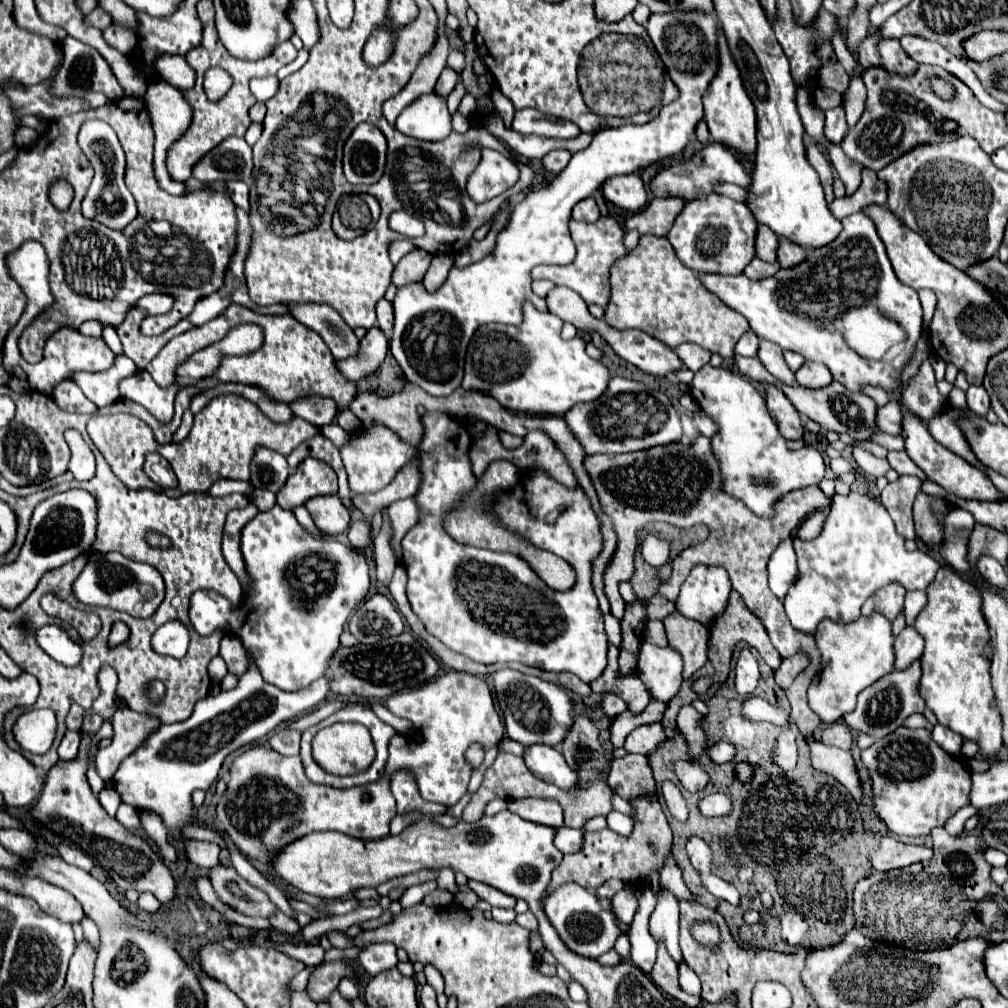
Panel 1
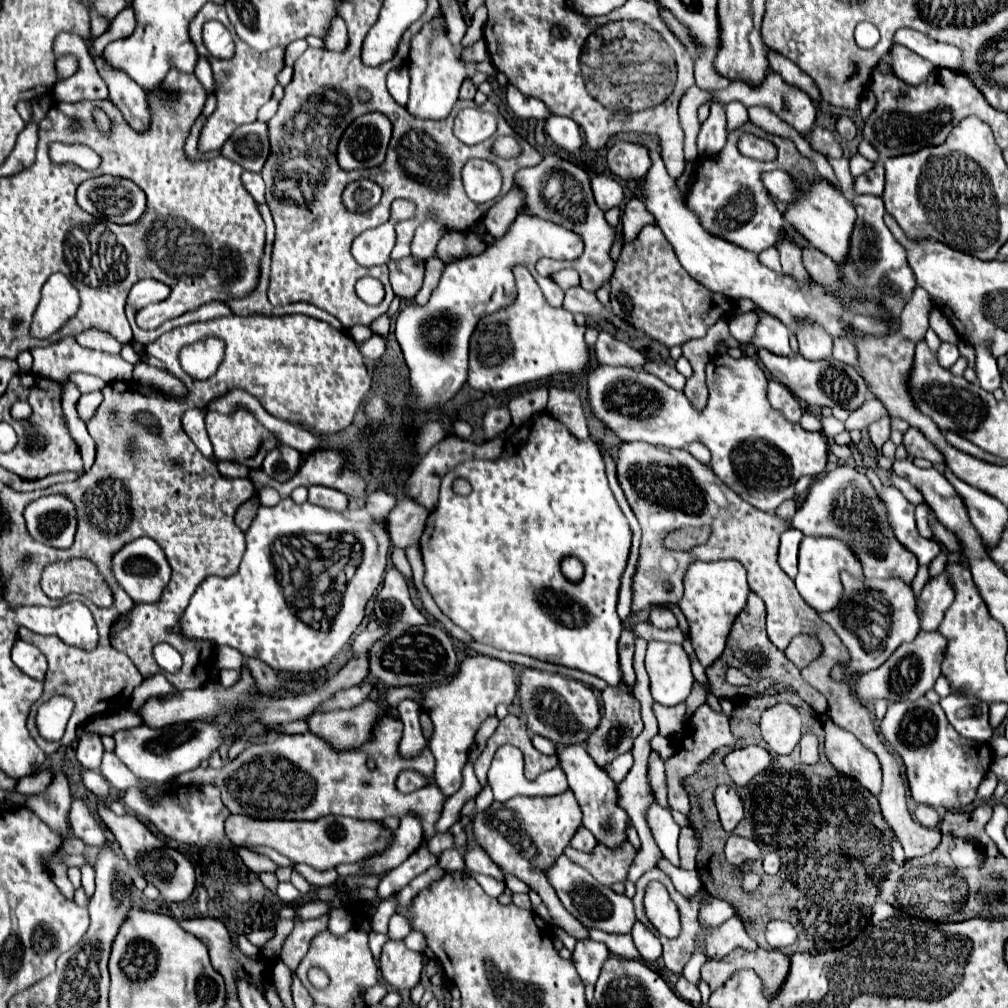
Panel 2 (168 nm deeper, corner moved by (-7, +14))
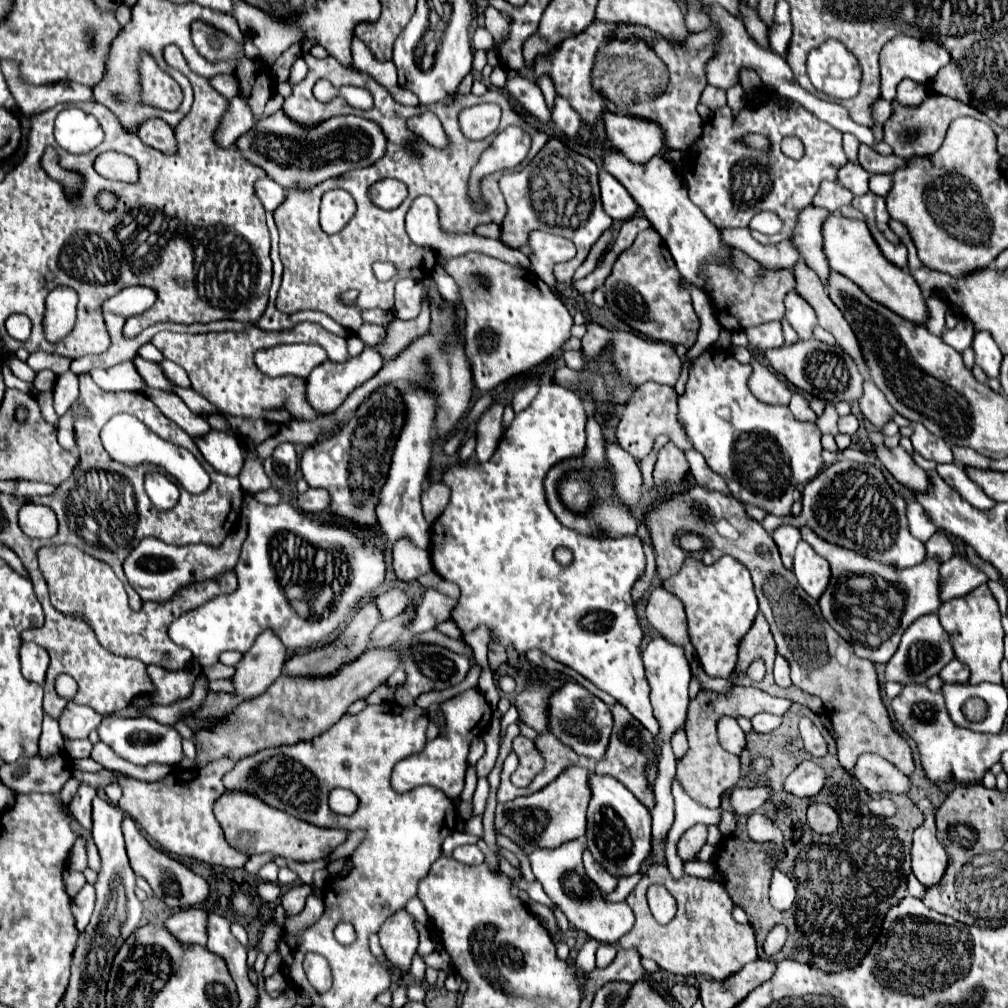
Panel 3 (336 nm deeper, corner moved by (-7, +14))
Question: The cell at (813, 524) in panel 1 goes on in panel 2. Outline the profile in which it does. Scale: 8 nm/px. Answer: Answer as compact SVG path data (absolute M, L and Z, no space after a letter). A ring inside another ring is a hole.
M838 466L836 470L816 478L804 504L794 514L792 528L802 530L804 536L832 536L848 542L864 564L864 576L868 578L896 576L908 584L916 576L916 556L902 548L892 536L884 508L878 502L870 480L856 468Z

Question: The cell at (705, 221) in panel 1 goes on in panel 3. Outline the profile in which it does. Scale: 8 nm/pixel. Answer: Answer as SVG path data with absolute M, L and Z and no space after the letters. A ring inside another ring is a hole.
M762 94L760 96L760 104L756 106L756 110L752 108L742 108L738 118L732 116L732 110L728 106L720 108L714 112L712 120L704 122L702 126L702 134L700 138L690 146L690 150L684 156L684 164L682 164L682 178L688 186L688 196L690 200L704 212L704 216L708 216L708 220L718 226L718 228L748 228L752 216L760 210L770 210L776 212L782 222L784 222L784 230L776 236L764 236L756 230L752 230L752 238L758 240L760 244L776 244L782 242L784 238L792 236L792 230L796 226L798 220L798 212L812 206L812 200L818 192L818 186L822 180L836 180L836 172L846 164L846 156L842 150L842 132L838 132L836 128L832 128L830 124L818 120L816 116L812 116L812 112L808 112L802 104L796 102L786 102L780 104L778 100L772 100L772 96ZM746 134L762 134L770 140L770 150L768 152L760 152L756 148L750 148L742 142L742 138ZM784 136L798 136L806 148L804 158L800 160L792 160L788 156L782 154L780 150L780 140Z

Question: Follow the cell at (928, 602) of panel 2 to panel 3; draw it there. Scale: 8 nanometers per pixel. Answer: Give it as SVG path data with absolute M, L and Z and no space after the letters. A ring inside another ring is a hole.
M954 554L950 560L946 560L940 568L942 576L942 602L950 598L964 596L978 588L980 584L988 582L988 576L974 566L964 554Z

